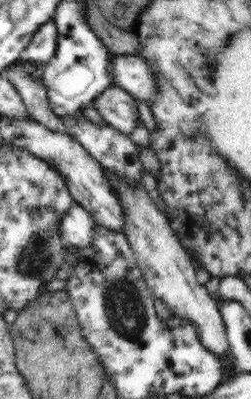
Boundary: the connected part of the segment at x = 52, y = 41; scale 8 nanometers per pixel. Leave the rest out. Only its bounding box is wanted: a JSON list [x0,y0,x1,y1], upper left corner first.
[20,21,58,65]

